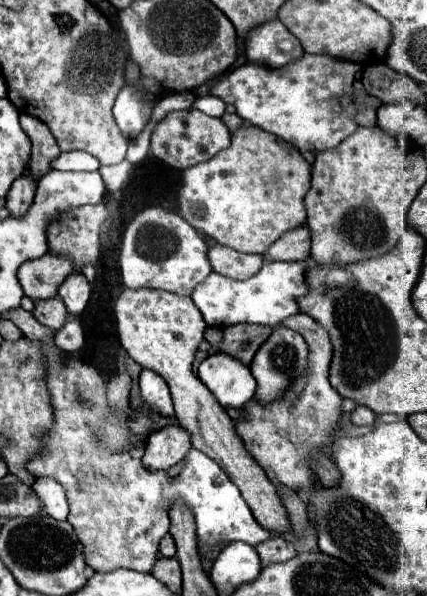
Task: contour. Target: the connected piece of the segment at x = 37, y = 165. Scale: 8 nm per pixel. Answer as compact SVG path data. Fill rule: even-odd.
M22 115L20 123L32 141L32 157L30 157L28 167L32 167L34 177L40 179L46 171L50 171L50 161L60 155L60 147L56 143L56 139L52 137L50 129L40 119Z

